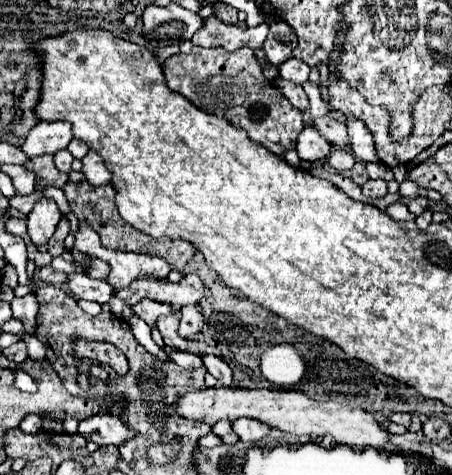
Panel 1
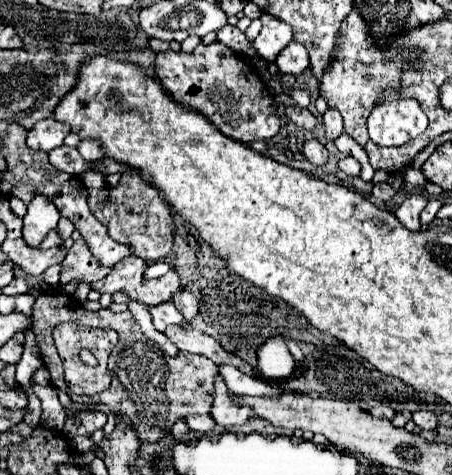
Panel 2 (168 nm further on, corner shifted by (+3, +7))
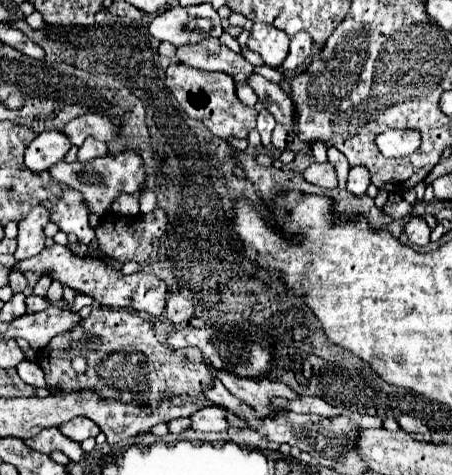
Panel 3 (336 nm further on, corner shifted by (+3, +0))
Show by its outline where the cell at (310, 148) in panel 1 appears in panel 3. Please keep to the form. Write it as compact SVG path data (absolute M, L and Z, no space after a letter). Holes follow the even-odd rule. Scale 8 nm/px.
M311 163L305 169L303 179L307 183L319 185L323 189L337 189L337 175L335 175L335 169L331 163Z

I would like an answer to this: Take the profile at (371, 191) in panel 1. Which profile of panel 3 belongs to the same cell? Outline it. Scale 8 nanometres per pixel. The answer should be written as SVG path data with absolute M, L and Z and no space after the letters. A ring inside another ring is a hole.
M387 201L387 205L385 205L383 211L387 215L391 215L393 219L403 219L403 217L409 217L411 215L411 205L407 201L399 201L399 203Z

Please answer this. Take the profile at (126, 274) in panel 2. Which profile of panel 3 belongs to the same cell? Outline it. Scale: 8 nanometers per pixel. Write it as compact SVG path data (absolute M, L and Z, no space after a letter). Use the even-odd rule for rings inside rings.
M53 245L45 247L39 255L33 259L25 259L19 263L21 271L33 271L37 275L43 275L45 271L51 271L51 279L69 285L75 291L81 291L89 297L93 297L99 305L105 307L117 307L117 309L135 309L135 311L145 311L149 315L161 315L165 311L165 299L167 299L167 287L161 279L155 275L137 271L131 275L123 275L119 269L107 265L103 259L95 257L79 257L69 251L65 245Z

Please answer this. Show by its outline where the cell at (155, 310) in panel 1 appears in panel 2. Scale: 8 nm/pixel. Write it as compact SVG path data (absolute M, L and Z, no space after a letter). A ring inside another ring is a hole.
M165 302L165 304L157 304L153 306L151 310L151 316L153 316L153 324L159 332L163 332L167 326L175 324L175 326L185 326L185 320L183 316L171 306L171 302Z

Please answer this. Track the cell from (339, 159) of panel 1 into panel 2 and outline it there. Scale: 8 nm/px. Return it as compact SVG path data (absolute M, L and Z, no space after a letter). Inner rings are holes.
M351 156L341 158L341 160L339 160L339 168L341 168L347 176L359 176L359 172L361 172L359 162L357 162L355 158L351 158Z

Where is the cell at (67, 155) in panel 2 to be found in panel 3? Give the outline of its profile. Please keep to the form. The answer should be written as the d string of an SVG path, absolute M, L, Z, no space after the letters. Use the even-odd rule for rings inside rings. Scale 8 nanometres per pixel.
M131 149L121 151L121 153L107 153L103 157L97 157L93 161L85 161L85 163L81 163L81 161L75 161L75 163L59 161L49 169L49 173L59 183L65 183L65 185L81 191L83 203L87 205L89 213L97 213L97 215L107 213L111 209L113 201L123 193L139 197L141 191L145 189L145 181L147 181L143 159L137 151L131 151Z

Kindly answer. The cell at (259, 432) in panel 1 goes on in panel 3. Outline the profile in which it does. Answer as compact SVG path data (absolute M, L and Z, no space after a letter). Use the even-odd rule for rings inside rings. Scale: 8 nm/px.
M217 405L205 407L197 413L193 413L189 419L191 419L189 429L193 429L193 431L225 431L225 429L229 429L225 409L221 409Z

